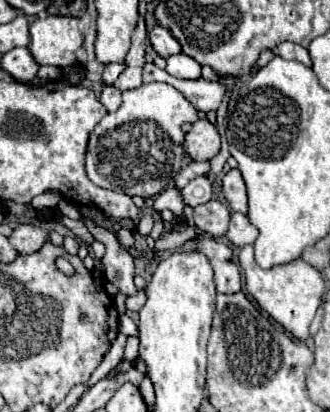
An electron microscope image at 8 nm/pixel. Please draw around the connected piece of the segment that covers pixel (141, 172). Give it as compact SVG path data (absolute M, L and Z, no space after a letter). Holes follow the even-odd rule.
M147 83L137 89L123 93L123 103L115 113L107 113L101 123L93 129L87 145L87 177L103 189L111 189L115 193L125 193L129 197L153 197L167 189L173 177L179 173L181 157L183 157L183 141L185 135L181 125L187 121L197 121L197 109L189 103L189 99L167 83ZM107 139L119 147L121 153L107 153Z

